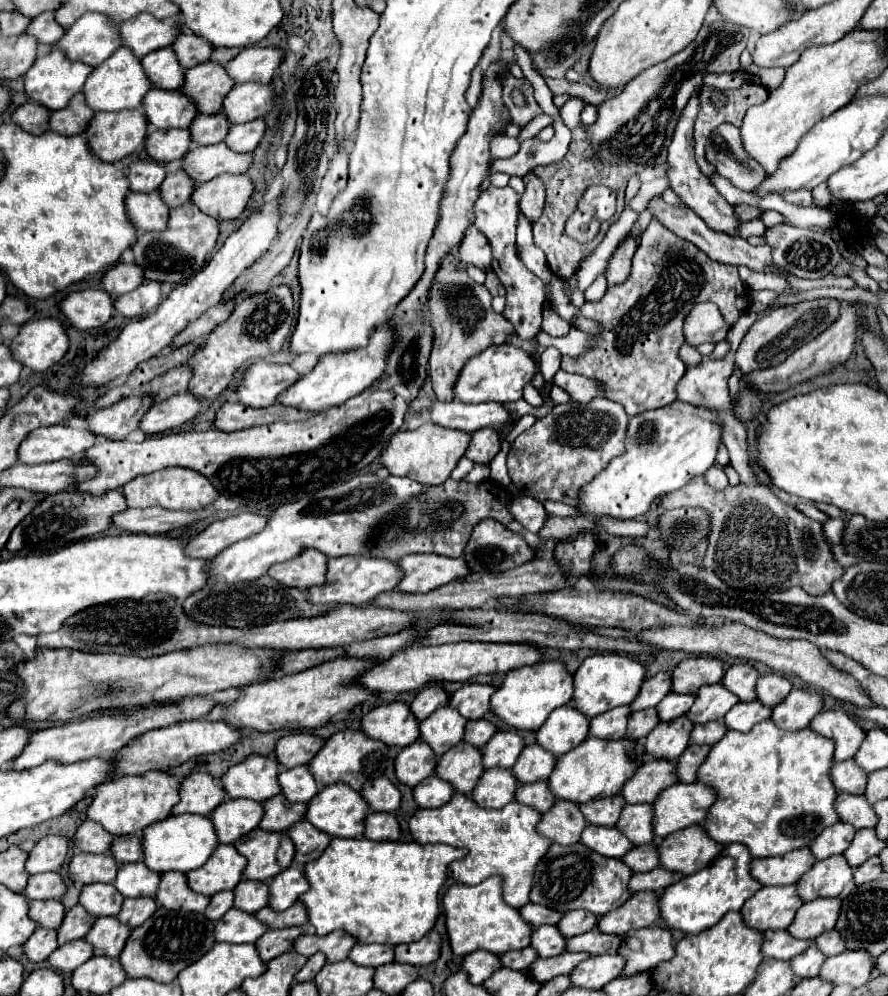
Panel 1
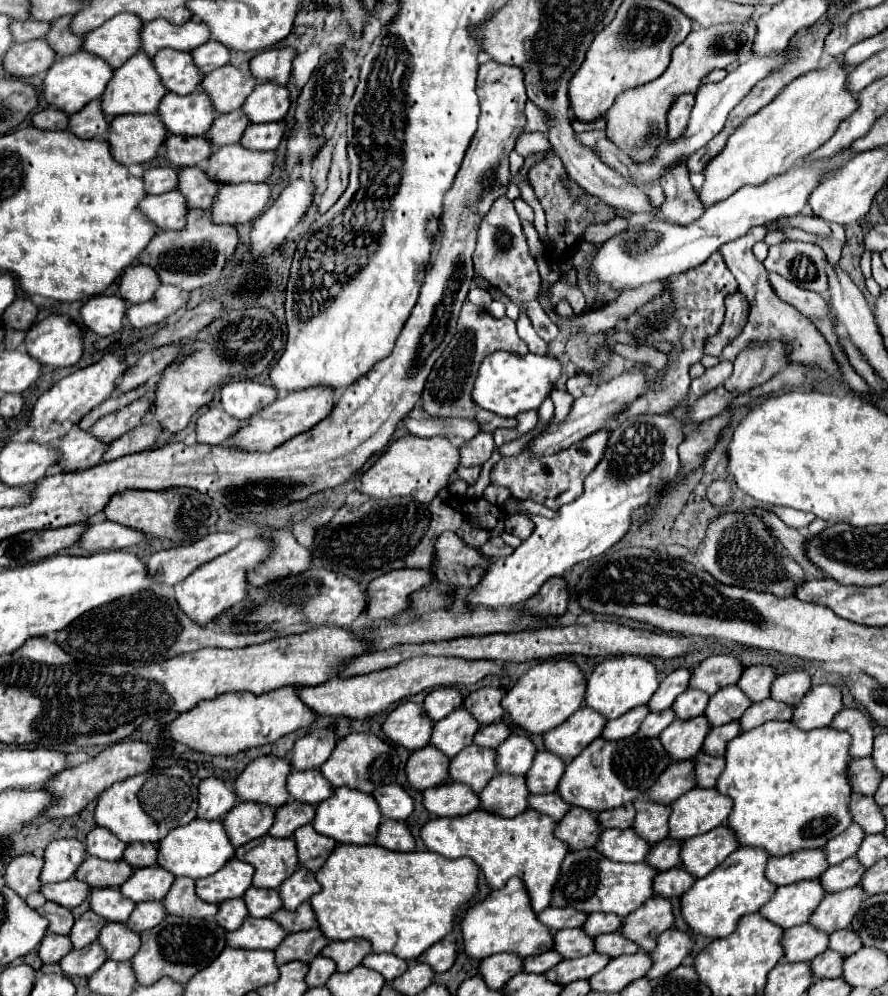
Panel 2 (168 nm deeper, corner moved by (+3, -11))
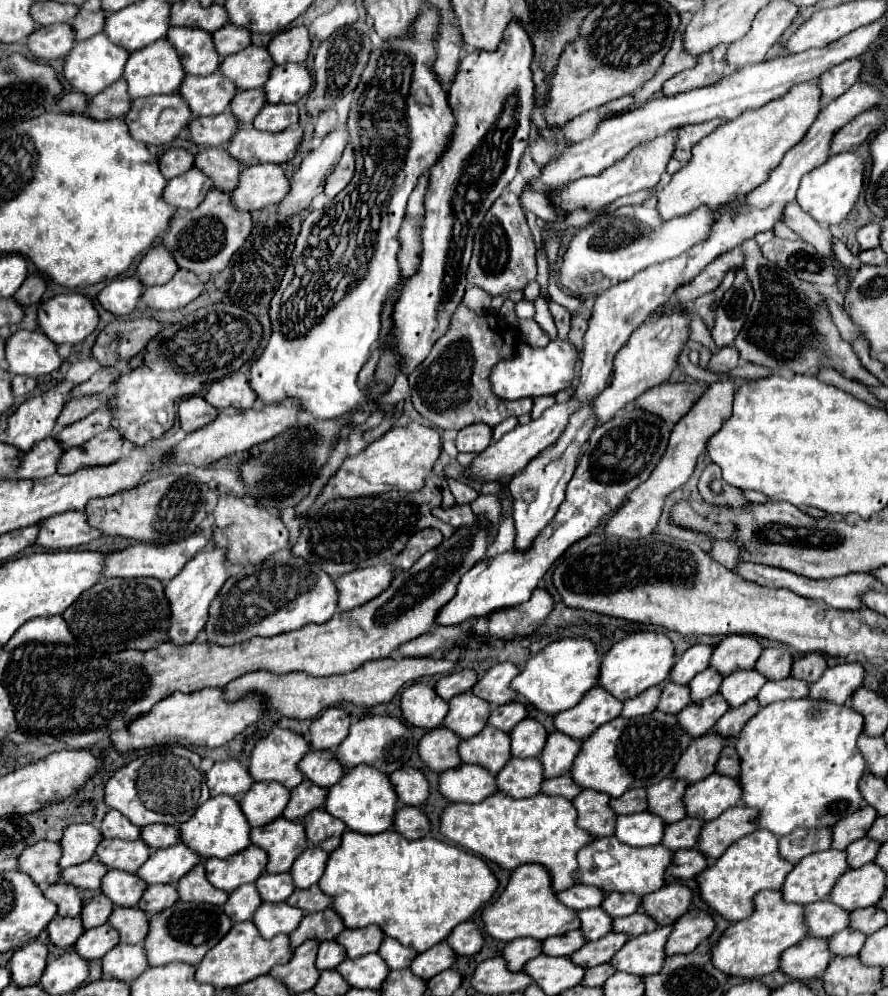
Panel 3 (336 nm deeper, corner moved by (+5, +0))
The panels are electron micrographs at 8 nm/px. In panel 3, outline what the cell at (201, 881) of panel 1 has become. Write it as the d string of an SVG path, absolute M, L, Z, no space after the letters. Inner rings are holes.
M248 846L246 850L230 856L230 858L208 858L206 860L206 874L208 880L222 888L224 892L232 892L242 884L256 882L258 876L266 870L268 854L258 846Z

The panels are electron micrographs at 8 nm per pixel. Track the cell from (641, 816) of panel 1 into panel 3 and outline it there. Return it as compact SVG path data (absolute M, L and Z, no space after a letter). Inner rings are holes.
M664 778L662 782L648 788L648 812L658 814L664 822L672 824L686 816L684 808L684 792L688 788L688 782L684 780L670 780Z

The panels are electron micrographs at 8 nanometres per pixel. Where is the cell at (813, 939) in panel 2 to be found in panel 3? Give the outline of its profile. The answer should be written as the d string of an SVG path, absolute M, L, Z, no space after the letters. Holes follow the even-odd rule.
M830 900L812 902L806 906L808 934L816 938L830 938L850 924L850 912Z

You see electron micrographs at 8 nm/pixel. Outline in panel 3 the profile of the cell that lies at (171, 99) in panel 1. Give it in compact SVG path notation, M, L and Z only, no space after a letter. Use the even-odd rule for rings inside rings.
M218 70L210 76L186 76L178 92L194 116L214 116L228 110L236 90L236 84Z

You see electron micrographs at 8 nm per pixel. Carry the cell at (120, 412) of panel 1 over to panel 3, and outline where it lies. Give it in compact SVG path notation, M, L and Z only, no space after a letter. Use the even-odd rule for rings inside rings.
M54 438L38 442L30 452L22 454L22 462L12 480L34 480L34 478L38 480L54 474L62 452L64 448Z

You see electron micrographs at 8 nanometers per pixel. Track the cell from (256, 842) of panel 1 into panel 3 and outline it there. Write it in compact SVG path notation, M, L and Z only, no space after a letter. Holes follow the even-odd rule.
M276 818L276 822L254 828L252 842L268 852L266 870L270 874L288 872L296 860L296 854L302 854L308 846L304 824L286 818Z

